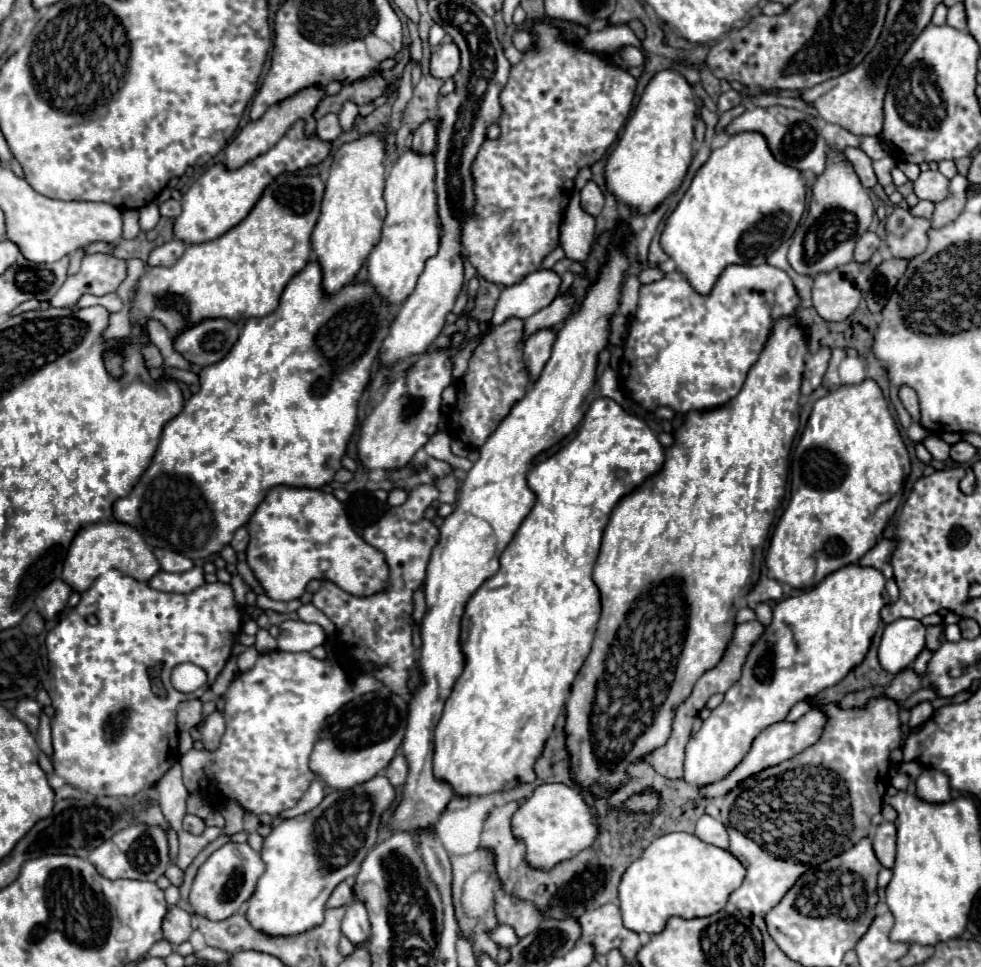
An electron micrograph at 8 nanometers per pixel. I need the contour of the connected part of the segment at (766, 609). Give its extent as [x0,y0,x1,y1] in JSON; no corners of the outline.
[756,604,772,628]

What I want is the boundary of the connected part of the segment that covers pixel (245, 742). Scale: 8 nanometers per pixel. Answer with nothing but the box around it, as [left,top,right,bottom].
[180,652,352,816]

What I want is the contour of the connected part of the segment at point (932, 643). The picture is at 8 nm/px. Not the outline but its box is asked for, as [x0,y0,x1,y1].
[926,616,950,650]

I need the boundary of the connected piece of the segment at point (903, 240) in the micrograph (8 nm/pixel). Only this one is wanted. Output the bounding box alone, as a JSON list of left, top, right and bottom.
[886,206,930,260]

